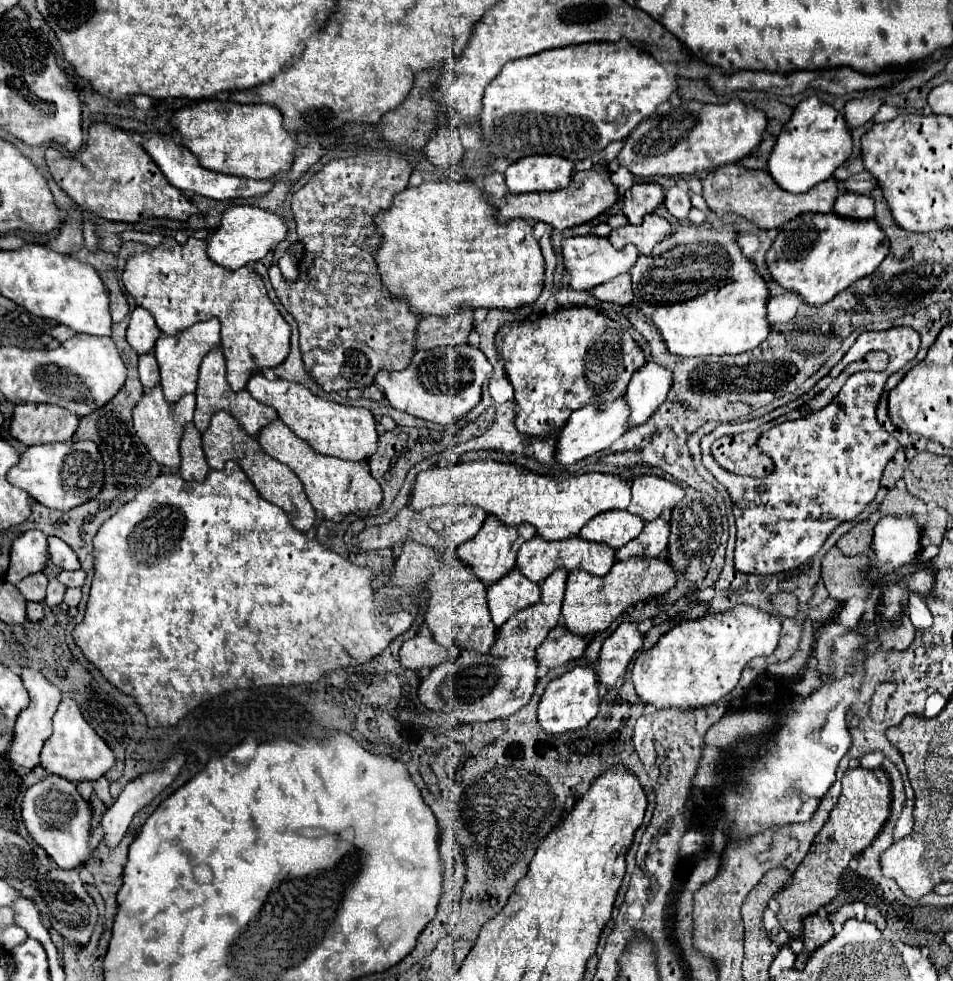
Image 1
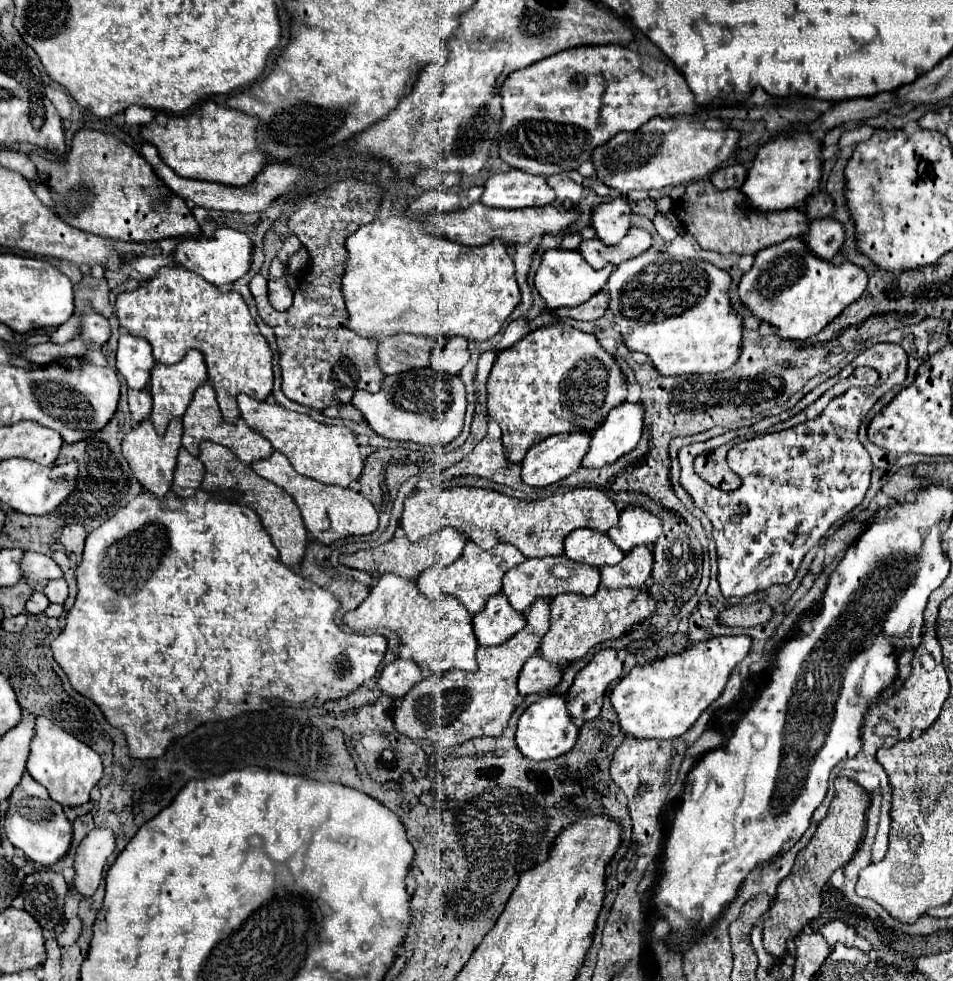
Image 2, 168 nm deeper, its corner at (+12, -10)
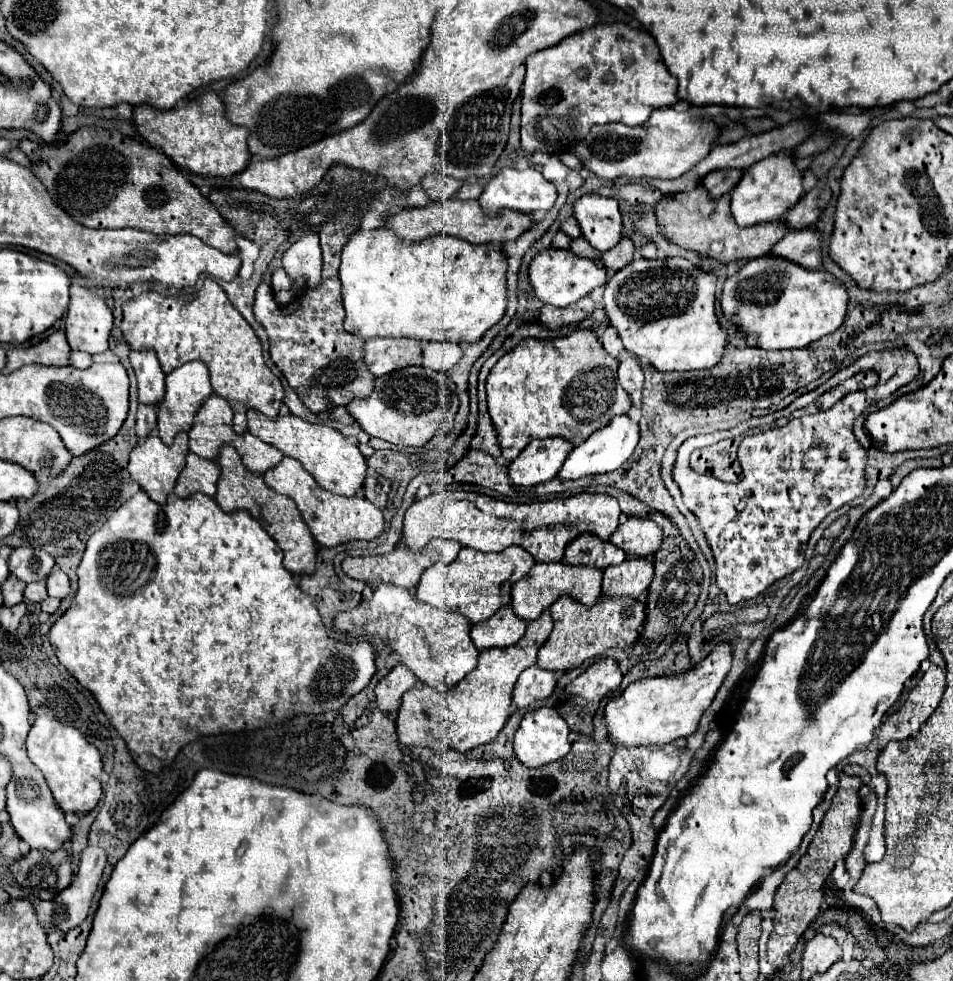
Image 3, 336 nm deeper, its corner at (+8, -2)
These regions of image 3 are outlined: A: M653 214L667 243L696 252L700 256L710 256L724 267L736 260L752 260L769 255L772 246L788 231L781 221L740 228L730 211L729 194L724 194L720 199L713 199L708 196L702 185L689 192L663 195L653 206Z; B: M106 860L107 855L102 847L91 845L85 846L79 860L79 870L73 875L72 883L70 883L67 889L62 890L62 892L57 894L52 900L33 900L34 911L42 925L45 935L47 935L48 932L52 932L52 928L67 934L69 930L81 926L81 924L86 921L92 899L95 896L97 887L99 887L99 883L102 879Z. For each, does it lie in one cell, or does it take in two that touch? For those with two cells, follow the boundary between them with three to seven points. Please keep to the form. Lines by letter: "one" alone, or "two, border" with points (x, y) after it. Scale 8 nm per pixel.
A: one
B: one

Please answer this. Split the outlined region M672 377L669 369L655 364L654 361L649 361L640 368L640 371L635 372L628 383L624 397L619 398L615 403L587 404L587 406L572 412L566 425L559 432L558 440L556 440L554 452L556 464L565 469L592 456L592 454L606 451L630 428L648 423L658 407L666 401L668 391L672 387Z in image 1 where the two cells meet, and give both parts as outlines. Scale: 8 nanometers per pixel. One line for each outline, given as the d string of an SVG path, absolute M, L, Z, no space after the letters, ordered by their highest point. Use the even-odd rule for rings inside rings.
M649 361L635 372L624 393L625 407L629 409L628 429L648 423L658 407L666 401L672 387L672 373L669 369Z
M624 397L616 400L615 403L587 404L587 406L572 412L566 425L559 432L558 440L556 440L554 452L556 454L556 464L565 469L584 458L592 456L592 454L606 451L613 442L616 442L618 438L621 438L629 430L626 426L628 415L629 409L625 407Z

